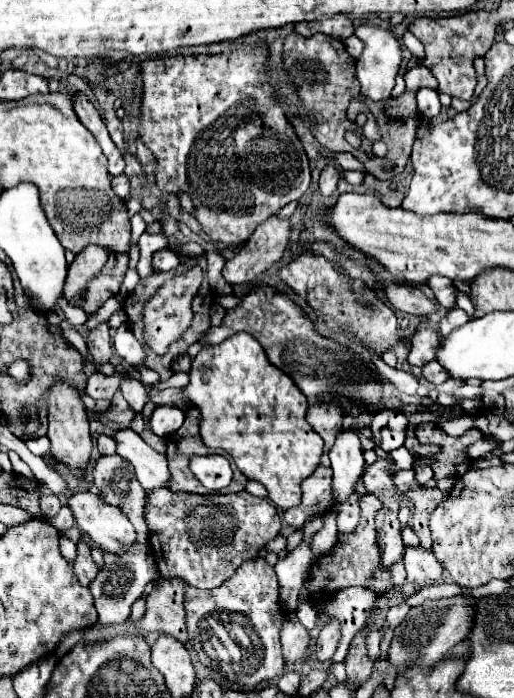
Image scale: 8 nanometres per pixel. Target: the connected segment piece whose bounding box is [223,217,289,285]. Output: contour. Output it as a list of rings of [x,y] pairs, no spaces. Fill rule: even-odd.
[[[269,217],[255,231],[245,247],[225,263],[223,279],[229,285],[251,283],[277,263],[289,243],[289,221]]]

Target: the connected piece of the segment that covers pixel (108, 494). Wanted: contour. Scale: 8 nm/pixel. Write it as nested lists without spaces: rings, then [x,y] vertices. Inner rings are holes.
[[[107,455],[97,459],[93,475],[95,487],[101,489],[101,499],[125,509],[125,515],[136,530],[137,541],[148,543],[149,529],[143,519],[145,491],[135,479],[133,465],[129,465],[129,461],[119,455]]]

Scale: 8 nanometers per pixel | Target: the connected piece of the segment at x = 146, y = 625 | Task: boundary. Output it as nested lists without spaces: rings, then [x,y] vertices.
[[[159,579],[157,585],[153,587],[151,593],[147,593],[145,601],[147,601],[147,611],[145,611],[145,617],[139,621],[139,623],[121,623],[121,625],[109,625],[109,627],[93,627],[85,633],[85,641],[87,643],[95,643],[95,641],[101,641],[101,639],[109,639],[113,637],[115,633],[143,633],[143,635],[149,635],[153,631],[159,631],[159,633],[167,633],[167,635],[173,635],[175,639],[179,639],[181,643],[187,641],[187,627],[185,627],[185,611],[183,611],[183,601],[185,601],[185,589],[189,585],[185,585],[185,581],[181,579]]]

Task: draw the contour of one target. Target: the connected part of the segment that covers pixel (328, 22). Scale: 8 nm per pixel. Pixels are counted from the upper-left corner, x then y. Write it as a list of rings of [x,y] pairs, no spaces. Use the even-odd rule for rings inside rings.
[[[335,15],[335,17],[329,17],[329,19],[311,21],[311,23],[307,23],[307,27],[303,27],[303,33],[313,35],[317,31],[321,31],[325,35],[331,35],[331,37],[337,37],[339,41],[345,41],[353,33],[353,23],[345,15]]]

